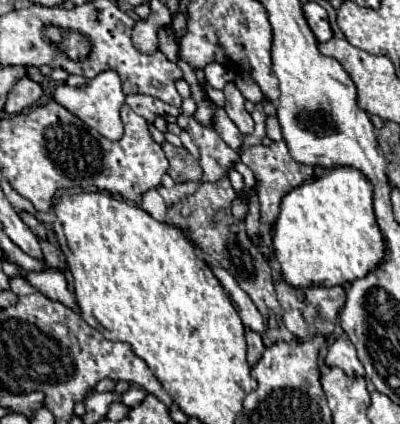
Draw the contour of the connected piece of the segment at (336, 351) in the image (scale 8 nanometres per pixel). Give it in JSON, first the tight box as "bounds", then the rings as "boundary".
{"bounds":[326,338,366,378],"boundary":[[[338,338],[338,340],[328,348],[326,364],[344,370],[344,374],[350,376],[350,378],[366,376],[364,366],[360,364],[360,360],[358,360],[358,356],[356,356],[354,344],[352,344],[348,338]]]}

